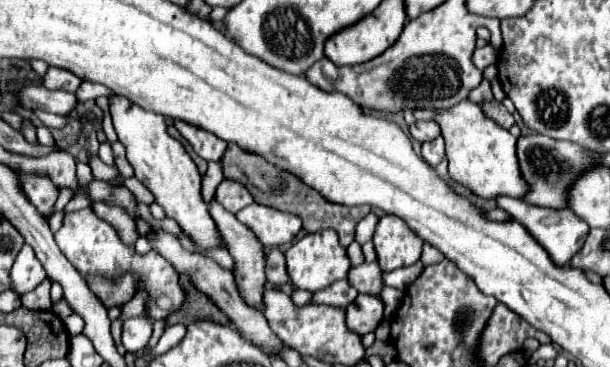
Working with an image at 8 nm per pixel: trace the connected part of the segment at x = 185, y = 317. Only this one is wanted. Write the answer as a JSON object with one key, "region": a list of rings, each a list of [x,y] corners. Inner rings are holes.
{"region":[[[184,286],[184,290],[188,294],[188,302],[184,304],[182,310],[168,316],[168,326],[178,324],[178,322],[190,324],[196,320],[214,320],[218,324],[230,324],[230,318],[222,310],[216,310],[216,306],[212,306],[212,302],[208,302],[208,298],[204,298],[204,294],[190,290],[186,286]]]}

